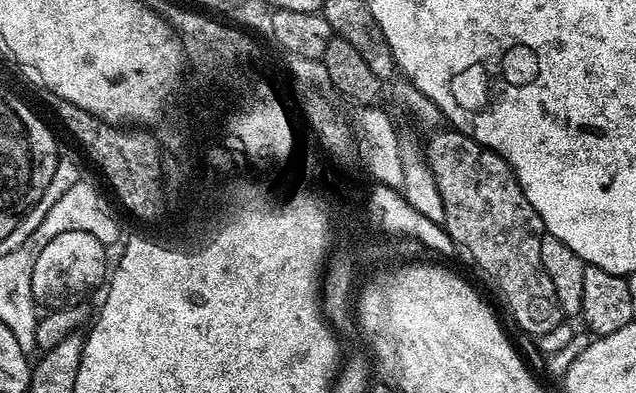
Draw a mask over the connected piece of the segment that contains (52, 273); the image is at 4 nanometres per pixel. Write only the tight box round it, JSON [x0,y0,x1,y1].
[31,232,107,308]

